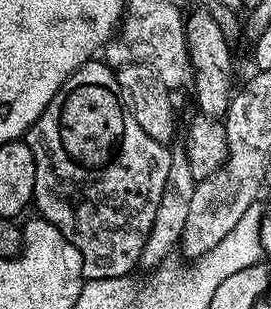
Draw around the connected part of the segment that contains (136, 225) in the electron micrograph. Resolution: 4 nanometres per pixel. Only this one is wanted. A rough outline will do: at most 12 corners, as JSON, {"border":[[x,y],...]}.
{"border":[[85,62],[32,123],[33,205],[86,280],[143,259],[171,150]]}

